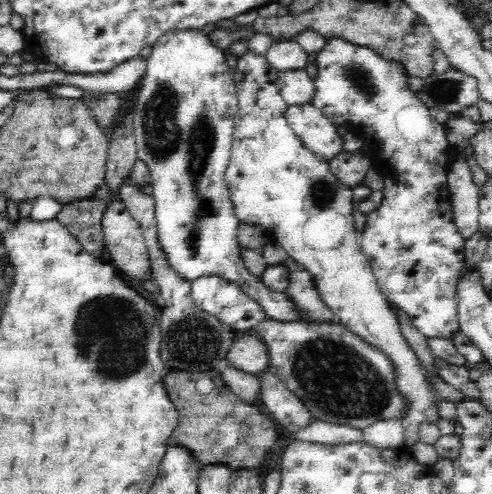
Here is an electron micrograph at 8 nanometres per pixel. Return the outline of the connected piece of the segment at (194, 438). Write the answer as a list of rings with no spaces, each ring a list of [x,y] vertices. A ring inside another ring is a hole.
[[[214,369],[207,371],[206,376],[210,377],[214,383],[214,388],[208,395],[201,395],[196,390],[196,382],[200,377],[199,374],[166,370],[163,378],[168,395],[179,412],[179,421],[172,431],[168,446],[178,445],[187,448],[191,455],[203,465],[206,464],[225,464],[233,471],[244,468],[258,468],[262,466],[262,462],[266,460],[266,454],[271,446],[274,446],[276,438],[278,438],[278,430],[270,420],[266,420],[264,414],[260,414],[259,410],[253,405],[247,404],[245,401],[239,400],[224,382],[220,372]]]

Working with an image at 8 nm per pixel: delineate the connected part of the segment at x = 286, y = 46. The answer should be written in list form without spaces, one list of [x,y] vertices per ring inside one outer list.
[[[274,41],[265,54],[268,64],[278,73],[290,72],[294,69],[305,69],[308,55],[301,45],[290,41]]]

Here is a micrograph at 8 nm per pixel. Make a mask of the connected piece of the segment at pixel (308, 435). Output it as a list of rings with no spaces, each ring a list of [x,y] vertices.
[[[315,419],[311,425],[298,431],[296,438],[298,441],[324,445],[352,444],[363,440],[363,432],[362,428],[354,428],[351,425],[333,425]]]

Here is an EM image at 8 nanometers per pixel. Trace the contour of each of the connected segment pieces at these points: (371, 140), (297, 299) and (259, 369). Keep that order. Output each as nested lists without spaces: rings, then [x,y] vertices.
[[[341,36],[337,38],[330,38],[324,42],[324,48],[320,48],[315,53],[315,65],[318,68],[315,82],[315,93],[311,103],[319,108],[326,118],[329,118],[336,127],[344,125],[349,127],[349,130],[357,134],[365,144],[366,152],[371,156],[372,167],[376,169],[383,177],[384,187],[380,192],[382,193],[382,200],[380,200],[379,207],[374,209],[367,215],[366,225],[359,235],[359,243],[362,254],[369,261],[373,269],[374,277],[377,279],[378,287],[384,294],[385,298],[390,304],[400,309],[404,314],[410,317],[412,325],[427,339],[452,339],[453,335],[459,330],[459,316],[458,309],[458,282],[459,278],[464,274],[465,267],[465,242],[462,235],[458,232],[455,225],[451,194],[448,188],[447,181],[447,166],[450,161],[450,152],[448,152],[449,142],[446,138],[445,126],[437,123],[434,118],[430,116],[430,109],[415,95],[415,92],[409,87],[409,76],[399,63],[394,60],[383,59],[382,55],[370,47],[358,47],[356,44],[348,43]]]
[[[292,258],[283,262],[290,271],[290,286],[285,294],[288,299],[299,311],[299,320],[309,322],[331,322],[333,321],[333,312],[330,311],[323,303],[313,277],[301,268],[301,265],[295,264]]]
[[[244,336],[231,345],[227,354],[228,365],[246,374],[259,375],[268,371],[267,346],[256,336]]]

